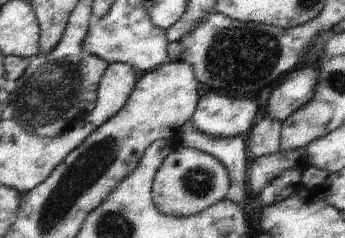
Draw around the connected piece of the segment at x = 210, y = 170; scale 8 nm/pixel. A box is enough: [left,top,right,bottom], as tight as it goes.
[152,146,231,217]

